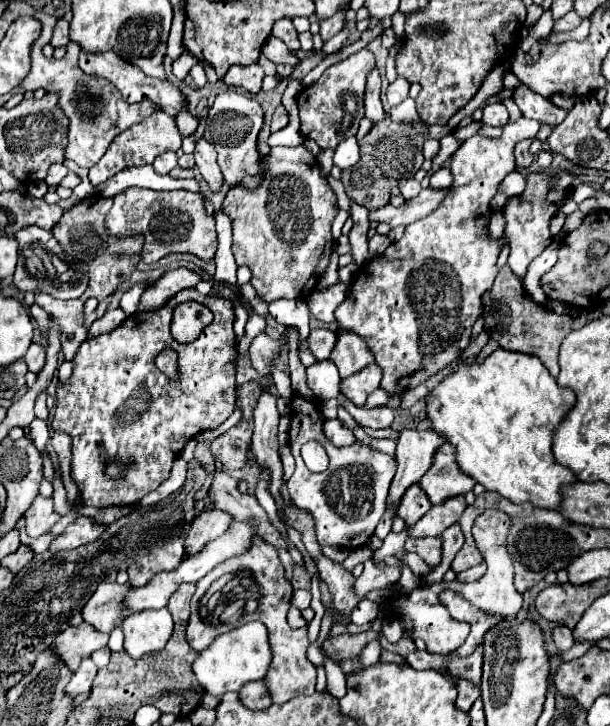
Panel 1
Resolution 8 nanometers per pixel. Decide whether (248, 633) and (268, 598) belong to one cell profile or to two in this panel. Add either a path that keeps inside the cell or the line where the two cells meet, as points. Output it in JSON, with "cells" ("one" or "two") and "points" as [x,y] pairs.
{"cells":"two","points":[[246,622],[262,622],[268,630],[268,641],[271,647],[272,658],[271,665],[268,667],[263,679]]}

